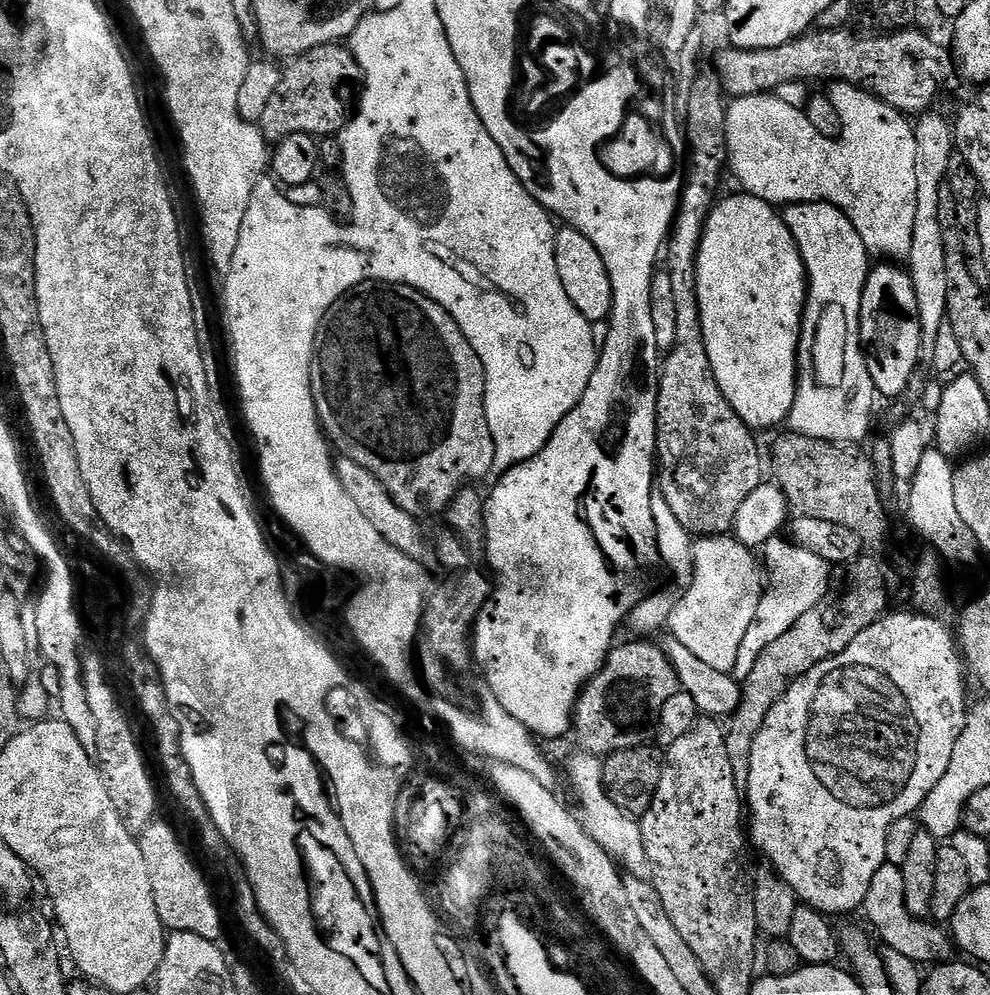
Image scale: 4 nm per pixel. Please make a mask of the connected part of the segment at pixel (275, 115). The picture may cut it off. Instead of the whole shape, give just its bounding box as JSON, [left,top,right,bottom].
[258,43,362,142]

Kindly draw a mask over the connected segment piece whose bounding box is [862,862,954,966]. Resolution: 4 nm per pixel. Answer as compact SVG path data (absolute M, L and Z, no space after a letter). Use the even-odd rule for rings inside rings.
M884 863L874 874L874 880L870 882L870 888L866 890L866 898L862 905L862 913L872 923L871 931L878 937L879 943L884 948L898 950L916 964L921 966L939 966L949 963L953 959L954 941L943 927L929 922L927 919L912 916L910 910L906 910L906 882L902 882L902 870L898 864Z

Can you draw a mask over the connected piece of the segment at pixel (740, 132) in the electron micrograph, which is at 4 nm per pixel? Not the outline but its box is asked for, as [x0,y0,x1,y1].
[726,80,918,262]

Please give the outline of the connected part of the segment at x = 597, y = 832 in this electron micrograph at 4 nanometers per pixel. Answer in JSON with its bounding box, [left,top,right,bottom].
[568,750,650,877]

